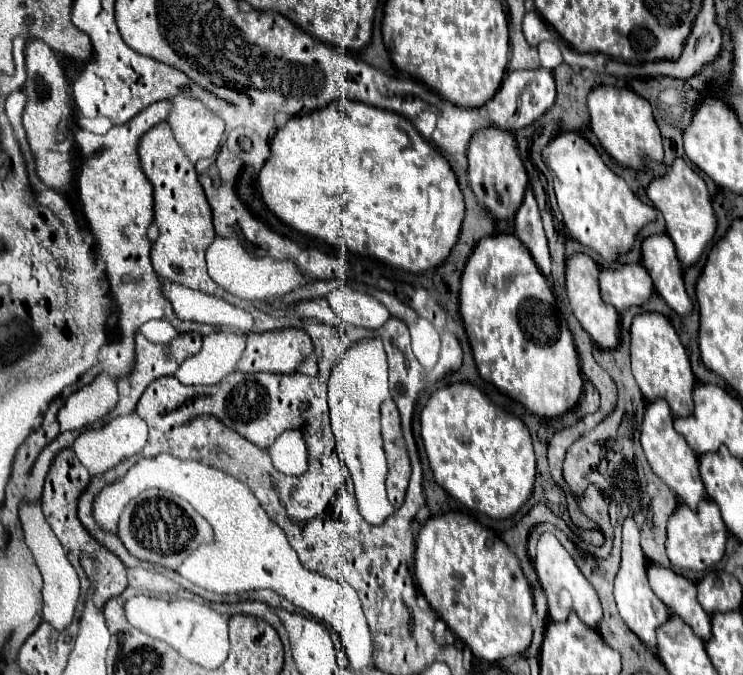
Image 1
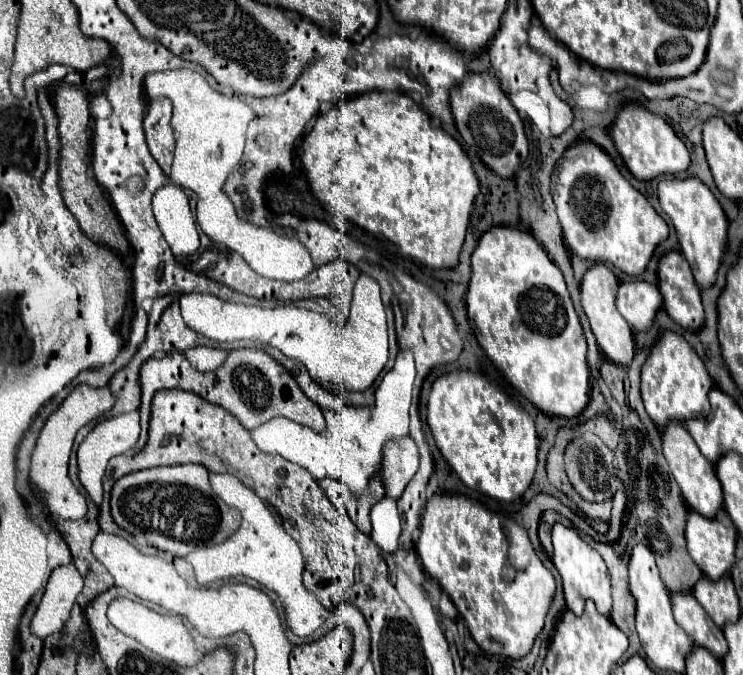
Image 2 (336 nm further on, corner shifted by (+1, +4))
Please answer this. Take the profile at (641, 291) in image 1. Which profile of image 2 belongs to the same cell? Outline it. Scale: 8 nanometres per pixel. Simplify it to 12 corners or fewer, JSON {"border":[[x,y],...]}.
{"border":[[647,281],[621,283],[617,309],[633,331],[647,331],[663,297]]}

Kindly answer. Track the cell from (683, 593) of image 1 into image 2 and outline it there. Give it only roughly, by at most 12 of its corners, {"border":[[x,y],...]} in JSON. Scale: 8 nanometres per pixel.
{"border":[[691,593],[671,595],[677,625],[717,659],[727,653],[723,631]]}

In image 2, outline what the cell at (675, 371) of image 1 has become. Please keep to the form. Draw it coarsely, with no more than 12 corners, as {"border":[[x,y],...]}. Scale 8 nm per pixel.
{"border":[[663,331],[641,369],[651,421],[705,419],[713,379]]}

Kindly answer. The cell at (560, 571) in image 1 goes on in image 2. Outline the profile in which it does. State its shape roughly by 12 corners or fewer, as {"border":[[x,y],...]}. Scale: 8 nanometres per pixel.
{"border":[[555,525],[551,561],[567,607],[593,599],[611,611],[603,557],[571,527]]}

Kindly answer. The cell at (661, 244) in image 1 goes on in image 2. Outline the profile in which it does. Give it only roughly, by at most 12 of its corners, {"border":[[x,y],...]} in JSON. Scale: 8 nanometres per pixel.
{"border":[[679,251],[659,261],[659,291],[683,329],[705,323],[701,291]]}

